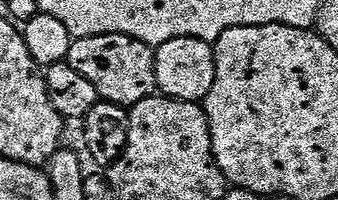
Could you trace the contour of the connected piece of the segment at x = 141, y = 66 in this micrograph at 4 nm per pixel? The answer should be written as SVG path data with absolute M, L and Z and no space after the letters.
M85 34L74 37L67 61L95 84L98 99L131 108L158 93L154 53L154 47L126 34Z

